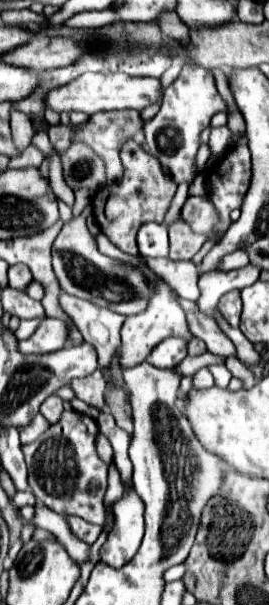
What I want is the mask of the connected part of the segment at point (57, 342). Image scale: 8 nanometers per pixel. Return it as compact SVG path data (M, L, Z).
M45 317L27 341L19 341L19 351L25 353L25 355L51 353L51 351L65 347L67 341L69 341L67 321Z

